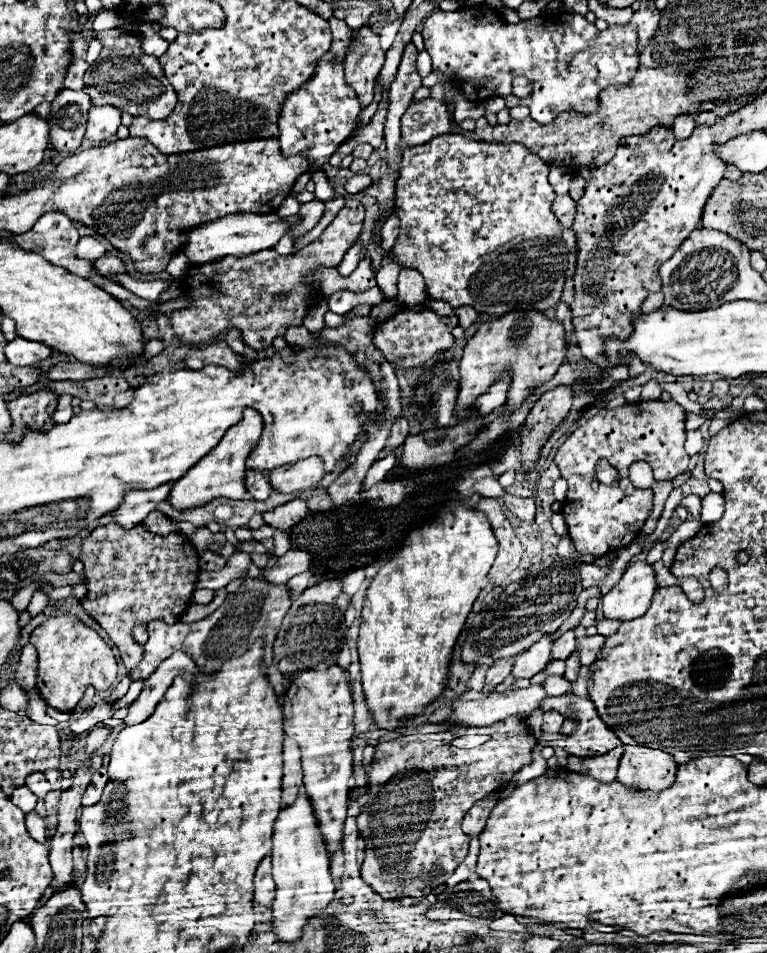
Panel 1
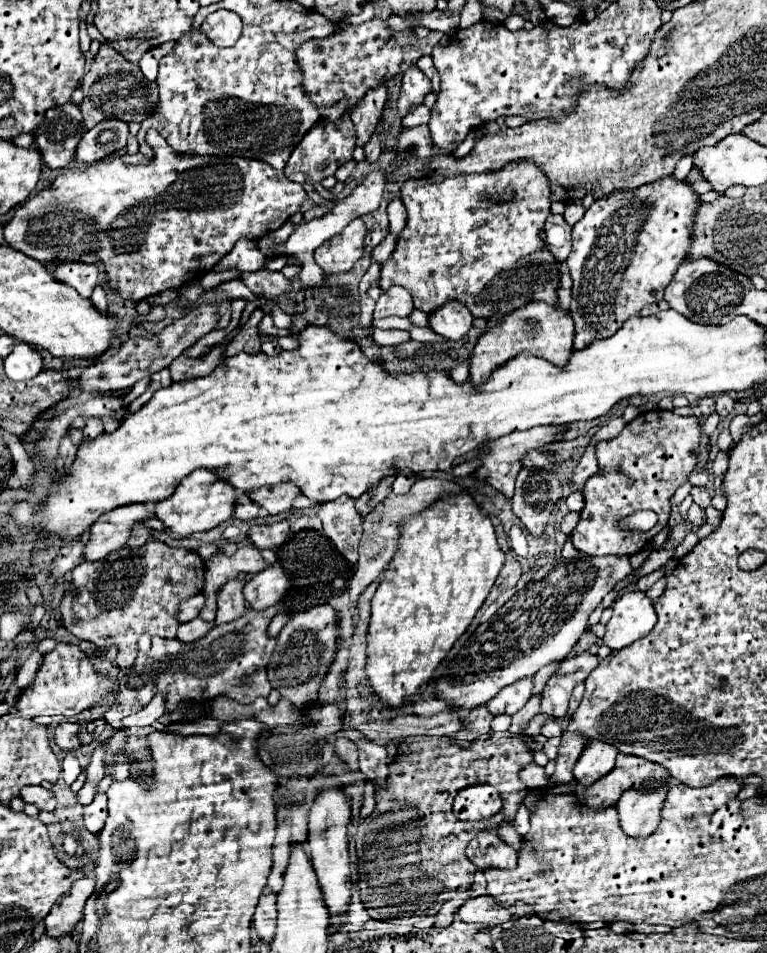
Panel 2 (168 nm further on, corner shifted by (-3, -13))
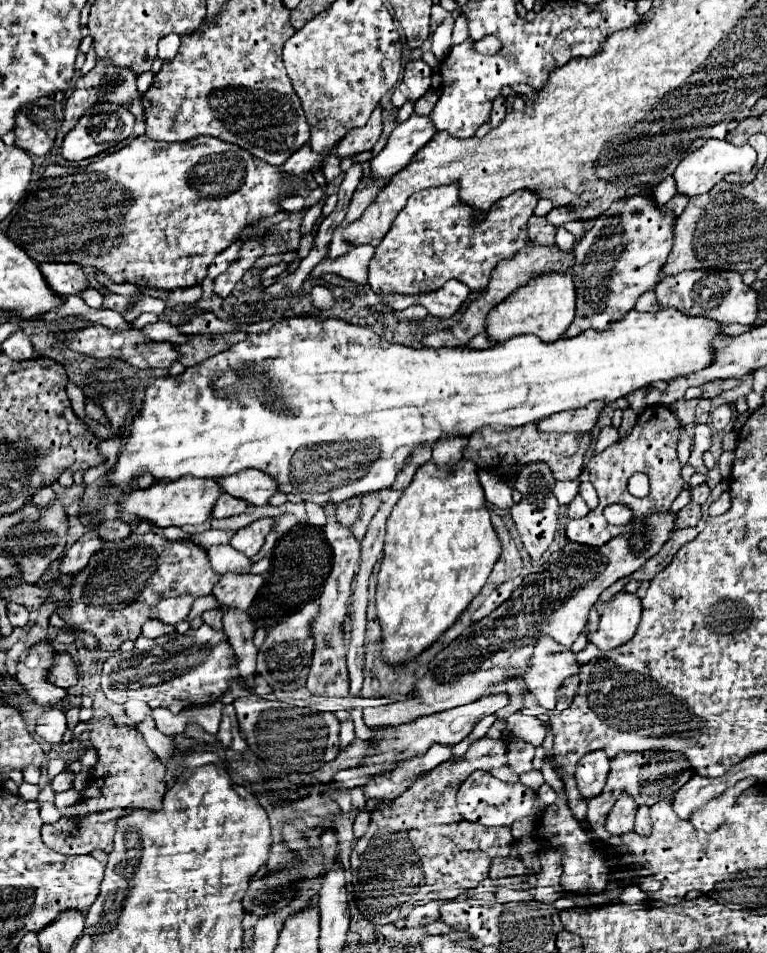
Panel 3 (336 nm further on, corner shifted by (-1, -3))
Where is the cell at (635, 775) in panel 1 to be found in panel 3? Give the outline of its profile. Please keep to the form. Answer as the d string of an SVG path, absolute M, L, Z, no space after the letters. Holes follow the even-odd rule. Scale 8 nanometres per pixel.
M621 795L621 797L617 799L617 803L613 805L609 817L607 817L605 829L607 829L611 835L623 835L623 833L633 831L635 813L637 813L635 801L633 801L629 795Z

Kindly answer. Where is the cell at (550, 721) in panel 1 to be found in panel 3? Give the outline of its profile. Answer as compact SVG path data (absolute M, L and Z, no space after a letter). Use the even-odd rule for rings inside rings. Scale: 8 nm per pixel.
M528 692L525 695L524 705L523 709L521 709L521 713L527 713L527 715L538 717L543 713L547 713L547 711L541 709L541 705L539 705L533 695Z

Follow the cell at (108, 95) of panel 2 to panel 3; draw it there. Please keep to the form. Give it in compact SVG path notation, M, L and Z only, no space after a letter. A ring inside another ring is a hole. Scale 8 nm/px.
M99 61L85 77L81 77L75 83L75 89L71 91L71 95L67 97L65 103L65 117L61 123L61 129L57 133L57 147L61 145L63 137L69 133L69 129L73 129L73 125L77 123L77 119L83 115L85 109L89 109L89 105L97 105L97 103L117 103L117 105L127 105L133 103L135 99L139 99L139 91L137 91L137 77L129 71L129 69L119 69L115 65L111 65L109 61Z

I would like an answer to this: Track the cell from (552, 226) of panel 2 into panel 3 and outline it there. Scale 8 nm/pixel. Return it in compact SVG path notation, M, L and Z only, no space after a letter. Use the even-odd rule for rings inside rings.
M533 215L527 223L527 233L533 243L553 243L555 241L555 227L547 223L545 217Z

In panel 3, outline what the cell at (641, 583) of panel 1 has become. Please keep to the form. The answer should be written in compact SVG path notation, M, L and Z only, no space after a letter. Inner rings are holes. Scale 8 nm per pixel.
M627 591L617 593L611 601L605 603L599 629L591 635L591 643L601 651L609 651L627 643L641 619L641 599Z

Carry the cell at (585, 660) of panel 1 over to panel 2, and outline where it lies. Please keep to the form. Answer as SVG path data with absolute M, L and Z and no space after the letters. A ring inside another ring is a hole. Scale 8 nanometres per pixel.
M589 651L561 661L559 669L555 671L555 675L547 681L547 685L543 689L541 713L565 717L573 687L579 681L585 681L597 665L599 665L599 657L591 655Z

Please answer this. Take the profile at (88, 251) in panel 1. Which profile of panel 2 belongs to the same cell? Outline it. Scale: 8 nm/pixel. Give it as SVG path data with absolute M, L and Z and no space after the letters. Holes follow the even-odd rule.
M61 263L55 269L51 267L51 273L55 279L77 289L81 297L89 297L99 281L99 269L93 263Z

